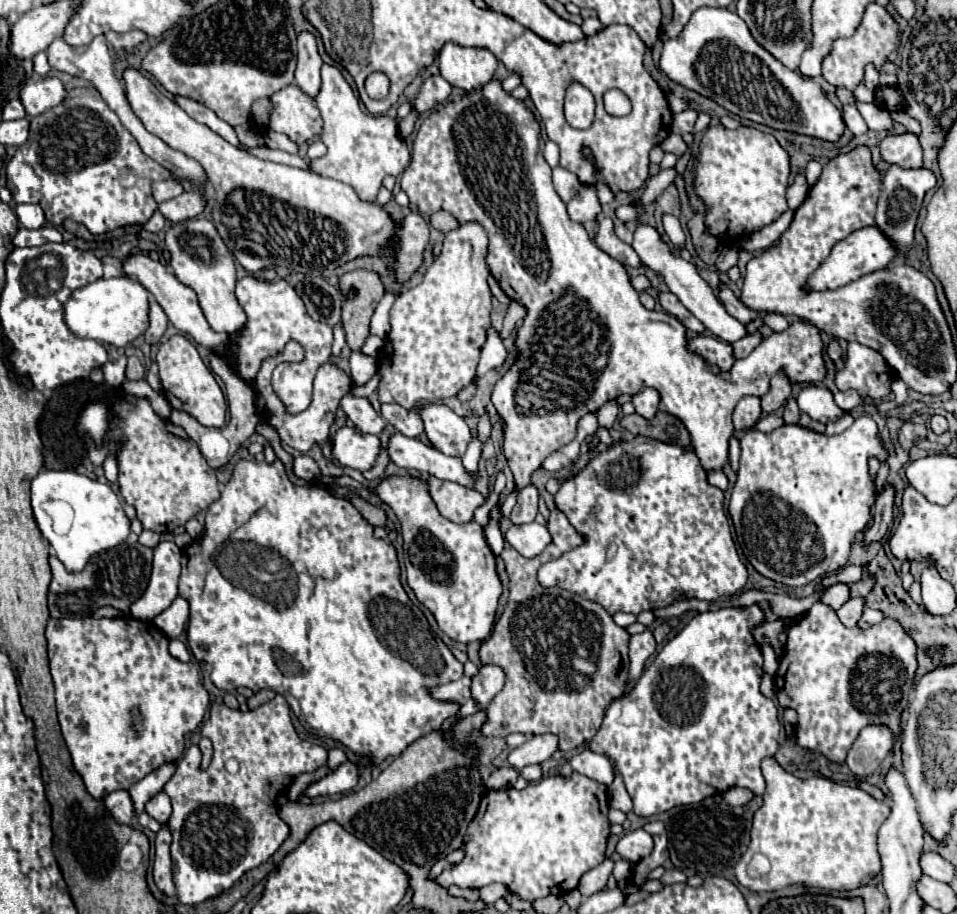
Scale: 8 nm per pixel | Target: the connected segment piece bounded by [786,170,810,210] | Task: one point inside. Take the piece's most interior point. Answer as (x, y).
(798, 189)

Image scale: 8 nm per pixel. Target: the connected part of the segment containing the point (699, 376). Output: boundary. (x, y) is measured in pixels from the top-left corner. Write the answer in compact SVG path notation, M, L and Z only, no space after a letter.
M488 82L484 88L482 88L482 94L466 94L464 98L460 98L458 102L446 102L446 106L440 106L436 112L432 112L424 122L422 122L422 128L418 130L416 134L416 140L414 140L414 148L412 148L412 162L410 166L404 170L402 174L402 190L408 194L410 202L418 206L420 214L432 214L432 212L438 212L438 210L446 210L450 214L454 214L454 218L462 224L462 222L468 222L468 220L476 220L480 222L486 232L488 232L488 238L490 238L490 246L488 246L488 256L486 256L486 262L488 262L488 268L492 272L492 276L498 280L500 288L504 290L504 294L508 298L512 298L514 302L522 304L526 308L526 318L522 322L520 328L516 328L516 350L518 350L518 356L514 360L514 364L508 368L508 372L496 382L494 390L492 390L492 404L494 408L498 410L498 414L502 416L504 420L504 456L508 460L508 466L514 474L514 490L506 496L506 500L502 502L502 516L510 516L510 510L514 508L516 504L516 496L518 492L530 484L530 478L532 478L532 472L540 468L540 464L544 462L546 456L550 456L552 452L556 452L558 448L566 446L570 440L576 438L576 424L578 420L588 414L588 412L598 412L598 408L610 400L616 400L618 396L622 394L640 394L644 388L656 388L660 392L660 404L658 404L658 410L660 412L670 412L672 416L680 418L680 422L686 426L686 430L690 432L690 438L692 438L692 448L702 464L702 468L706 472L710 470L722 470L728 462L728 440L730 436L734 434L734 426L732 426L732 410L736 406L736 402L742 398L742 396L762 396L764 392L768 392L768 386L770 386L770 378L778 372L784 372L786 378L790 380L790 384L816 384L816 382L822 382L828 374L828 368L826 368L826 362L824 362L824 344L822 344L822 336L820 336L820 330L810 324L810 322L794 322L790 324L784 332L774 332L770 334L768 338L762 340L762 344L746 358L738 360L730 372L720 372L718 368L714 366L708 366L706 362L702 362L702 358L698 358L696 354L690 354L686 350L686 330L684 326L670 314L666 312L654 312L654 310L646 310L642 304L640 304L640 298L638 298L638 292L634 290L634 286L630 284L630 276L626 274L626 268L614 260L612 256L608 256L606 252L602 252L594 240L588 236L588 232L582 228L582 224L578 222L572 222L570 216L566 214L566 204L558 198L556 190L552 188L552 168L546 164L546 160L542 158L542 136L540 136L540 126L538 122L534 120L534 114L526 110L524 102L520 100L514 100L512 96L508 96L500 82Z

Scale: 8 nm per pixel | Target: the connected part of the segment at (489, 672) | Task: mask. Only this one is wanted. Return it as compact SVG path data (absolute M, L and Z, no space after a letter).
M484 664L480 672L472 678L472 696L480 708L486 708L490 700L504 688L506 674L496 664Z

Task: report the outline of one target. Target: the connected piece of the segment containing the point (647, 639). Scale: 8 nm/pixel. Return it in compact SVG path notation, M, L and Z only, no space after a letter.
M644 630L642 634L634 634L630 636L630 644L628 644L628 654L630 654L630 674L628 674L628 690L636 686L638 678L642 676L644 670L644 662L648 660L648 656L656 650L656 642L650 630Z

